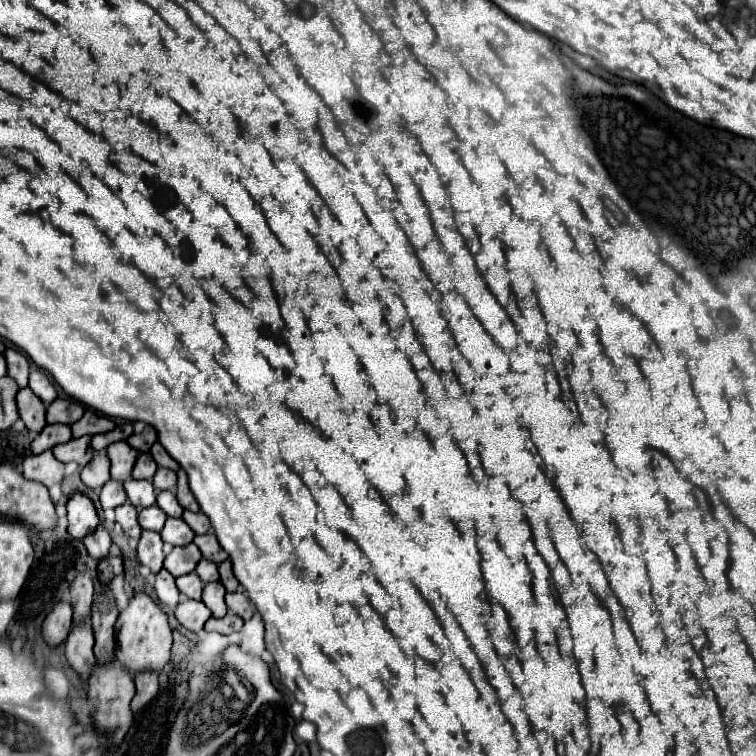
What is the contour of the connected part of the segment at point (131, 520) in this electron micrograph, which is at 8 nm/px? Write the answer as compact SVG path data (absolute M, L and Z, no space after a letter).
M124 502L120 508L116 508L116 522L130 538L136 538L136 540L140 538L142 528L138 524L138 510L130 502Z

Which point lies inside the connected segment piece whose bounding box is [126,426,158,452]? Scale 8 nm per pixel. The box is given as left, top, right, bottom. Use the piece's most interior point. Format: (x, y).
(142, 442)

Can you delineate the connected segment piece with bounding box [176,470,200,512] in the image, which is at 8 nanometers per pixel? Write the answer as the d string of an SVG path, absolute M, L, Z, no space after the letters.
M178 470L178 492L176 492L176 496L178 496L178 502L180 502L182 508L186 508L190 512L198 512L200 510L194 494L192 494L192 490L188 486L188 478L186 478L184 470Z

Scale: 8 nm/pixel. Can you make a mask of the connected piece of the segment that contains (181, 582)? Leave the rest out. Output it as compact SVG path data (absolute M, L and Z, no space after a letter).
M192 572L192 574L178 576L178 578L176 578L176 586L178 586L178 590L180 590L182 594L186 594L188 598L192 598L192 600L200 600L204 582L198 578L196 572Z

